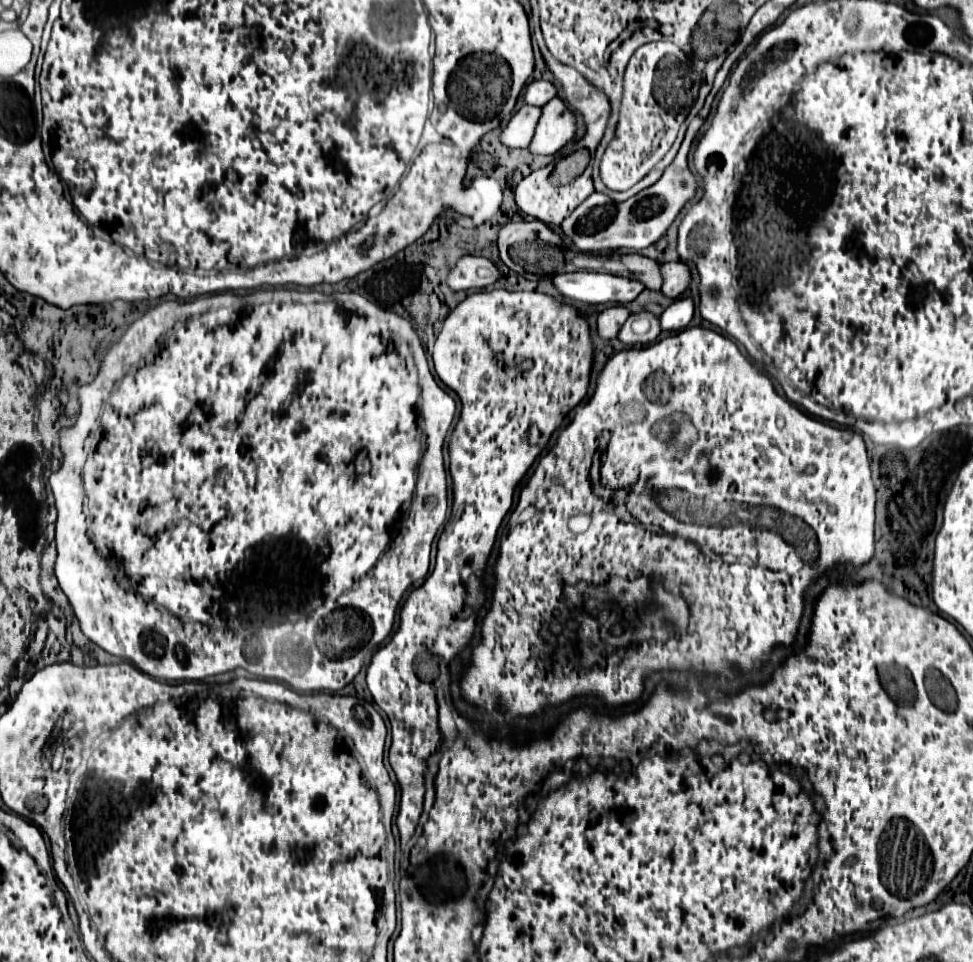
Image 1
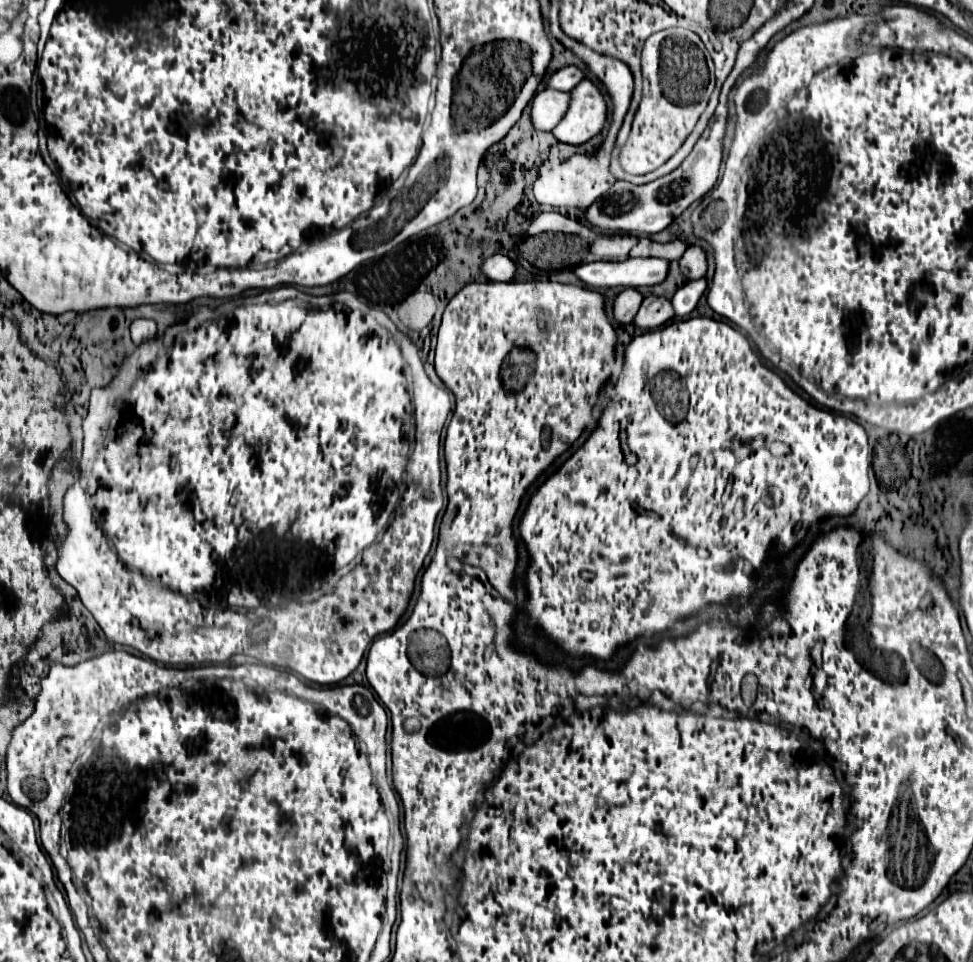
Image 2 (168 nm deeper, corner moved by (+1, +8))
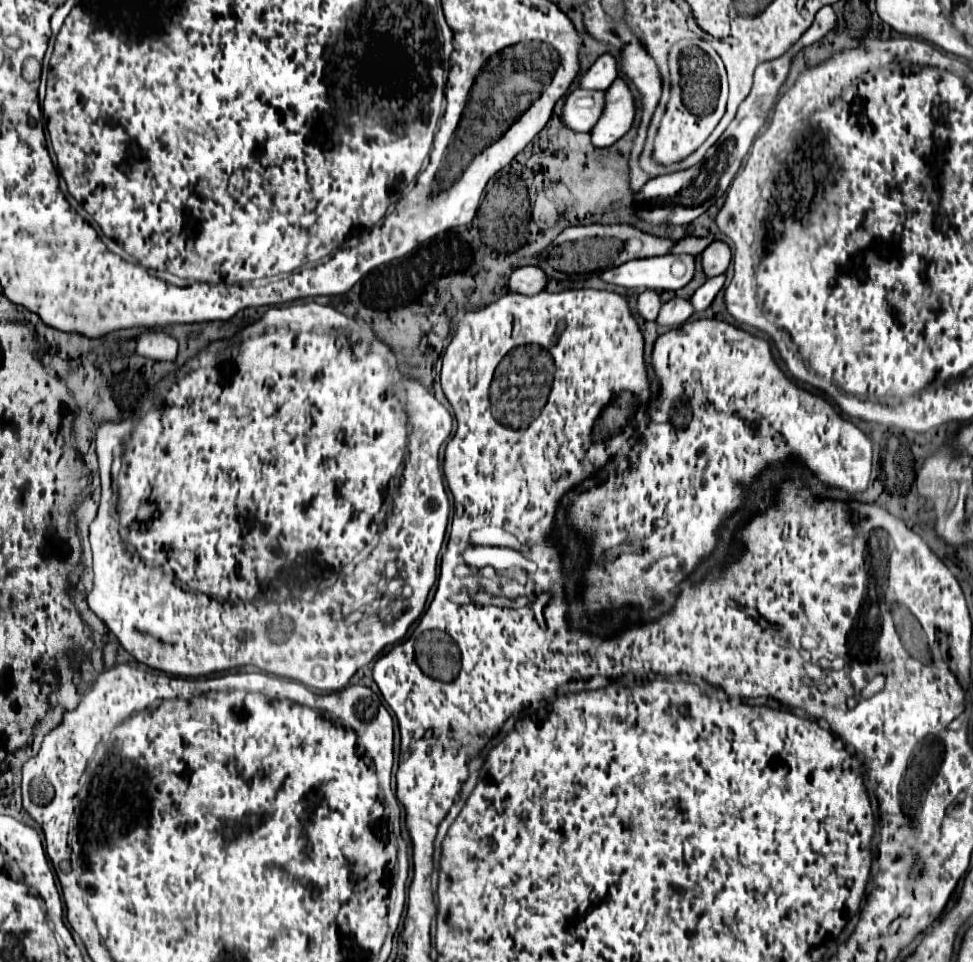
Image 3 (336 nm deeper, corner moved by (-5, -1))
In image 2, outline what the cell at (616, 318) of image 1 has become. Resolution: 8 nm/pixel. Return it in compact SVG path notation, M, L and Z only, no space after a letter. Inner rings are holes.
M625 289L625 291L621 291L617 295L617 299L615 299L615 305L613 305L615 319L619 323L631 323L633 317L637 315L639 307L641 307L641 301L643 301L643 295L637 289Z

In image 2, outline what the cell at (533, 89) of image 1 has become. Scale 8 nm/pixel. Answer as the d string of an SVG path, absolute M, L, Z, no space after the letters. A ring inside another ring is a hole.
M569 65L569 67L563 67L557 73L553 73L551 79L549 79L549 83L547 83L547 87L561 89L561 91L571 91L583 79L585 79L585 71L579 69L579 67L575 67L575 65Z

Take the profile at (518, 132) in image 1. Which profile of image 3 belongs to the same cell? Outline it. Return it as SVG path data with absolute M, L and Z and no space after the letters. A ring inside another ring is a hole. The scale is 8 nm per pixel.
M571 90L561 108L561 122L573 132L587 132L595 126L603 110L603 92Z

